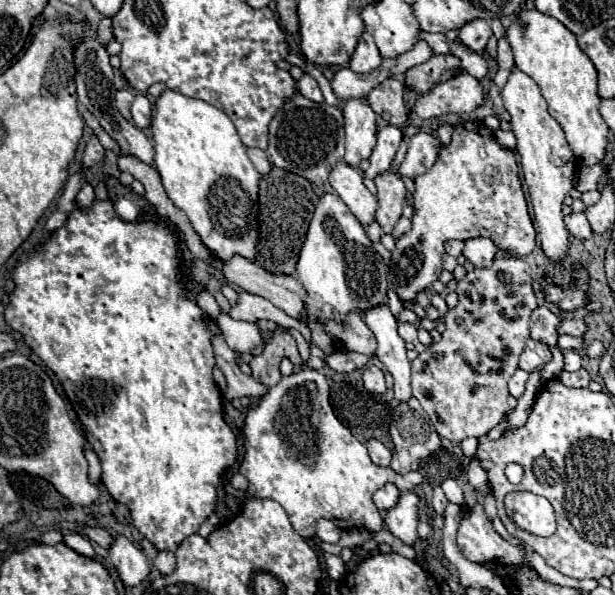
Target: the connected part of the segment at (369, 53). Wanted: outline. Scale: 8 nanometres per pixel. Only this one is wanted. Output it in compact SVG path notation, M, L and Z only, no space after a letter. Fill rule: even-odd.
M365 31L355 47L355 53L351 55L351 63L349 67L355 73L369 73L371 69L377 69L381 65L381 57L379 57L379 49L375 49L375 41L373 37Z

